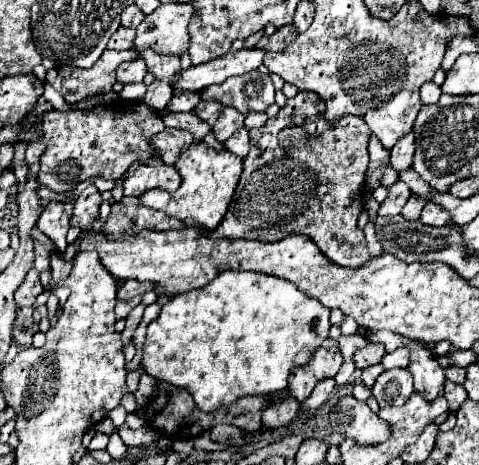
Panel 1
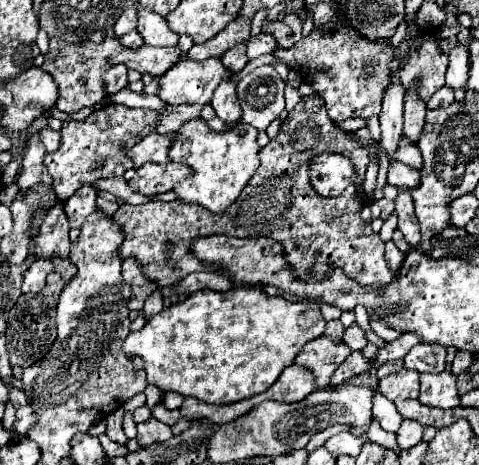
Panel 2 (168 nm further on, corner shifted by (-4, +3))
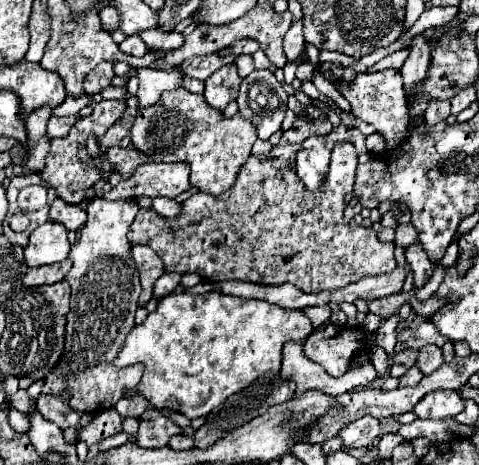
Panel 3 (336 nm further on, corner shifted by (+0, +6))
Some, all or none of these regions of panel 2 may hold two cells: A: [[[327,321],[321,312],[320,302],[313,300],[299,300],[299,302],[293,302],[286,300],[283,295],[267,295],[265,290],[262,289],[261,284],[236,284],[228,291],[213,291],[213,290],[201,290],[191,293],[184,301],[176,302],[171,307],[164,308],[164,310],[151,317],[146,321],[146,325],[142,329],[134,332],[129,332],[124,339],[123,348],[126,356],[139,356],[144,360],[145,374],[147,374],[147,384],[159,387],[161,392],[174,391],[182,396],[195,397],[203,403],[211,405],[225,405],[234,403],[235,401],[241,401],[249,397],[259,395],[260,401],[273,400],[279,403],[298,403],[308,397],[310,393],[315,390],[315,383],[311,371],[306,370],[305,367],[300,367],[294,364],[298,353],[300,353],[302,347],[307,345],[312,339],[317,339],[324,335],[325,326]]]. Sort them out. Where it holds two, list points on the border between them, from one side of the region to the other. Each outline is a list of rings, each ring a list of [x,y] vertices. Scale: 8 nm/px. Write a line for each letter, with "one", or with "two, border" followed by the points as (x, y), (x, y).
A: two, border (293, 364), (284, 369), (277, 379), (260, 393)

